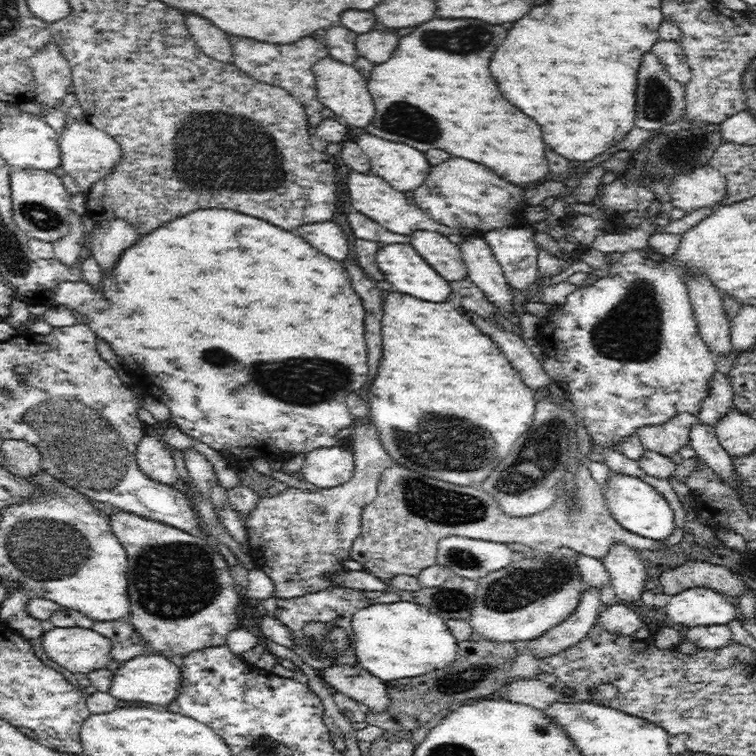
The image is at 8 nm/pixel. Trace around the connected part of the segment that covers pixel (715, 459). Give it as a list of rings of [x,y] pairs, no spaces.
[[[701,421],[691,427],[689,444],[696,451],[696,457],[700,457],[706,466],[726,483],[732,485],[735,482],[734,458],[720,445],[715,434],[715,427],[710,427]]]

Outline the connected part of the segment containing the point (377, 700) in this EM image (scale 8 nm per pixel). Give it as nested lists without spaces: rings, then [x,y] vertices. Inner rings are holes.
[[[334,664],[318,673],[333,692],[346,694],[369,712],[378,713],[388,708],[390,700],[385,681],[372,676],[362,665]]]

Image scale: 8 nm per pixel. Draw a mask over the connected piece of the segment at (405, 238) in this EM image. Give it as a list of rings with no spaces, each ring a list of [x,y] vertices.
[[[351,210],[347,215],[349,224],[358,239],[372,240],[379,244],[404,244],[410,240],[409,235],[399,235],[384,228],[378,222],[371,220],[368,216],[358,212],[358,210]]]

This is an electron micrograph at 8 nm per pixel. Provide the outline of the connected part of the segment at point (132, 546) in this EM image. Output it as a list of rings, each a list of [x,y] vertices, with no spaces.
[[[128,511],[113,512],[109,518],[109,525],[128,554],[132,614],[127,619],[134,625],[138,635],[146,641],[146,646],[154,648],[154,653],[170,659],[172,656],[185,657],[201,648],[227,644],[229,632],[241,626],[238,604],[243,595],[230,575],[229,564],[219,550],[208,543],[205,536],[192,535],[169,524]]]

